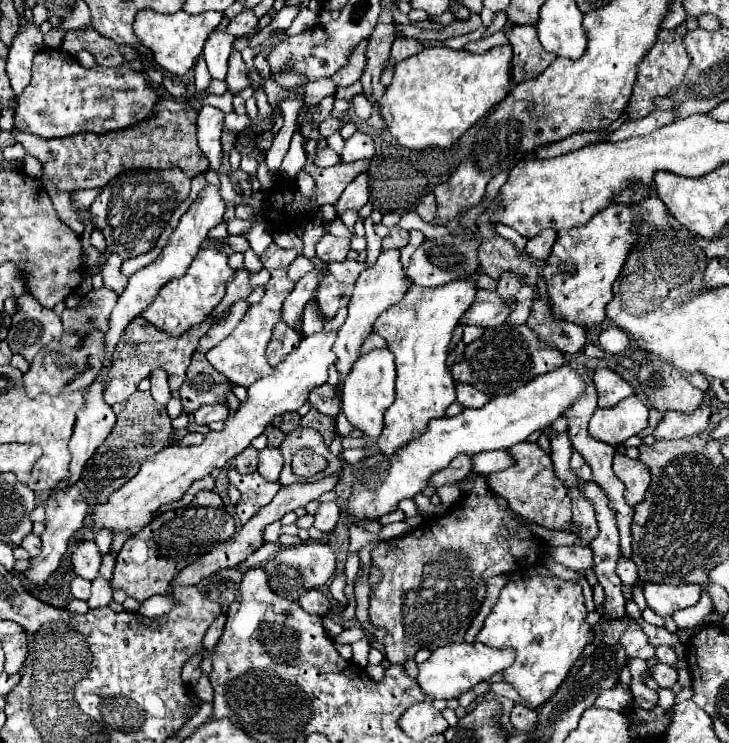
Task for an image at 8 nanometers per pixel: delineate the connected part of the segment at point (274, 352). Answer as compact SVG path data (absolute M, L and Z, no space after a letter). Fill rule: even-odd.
M278 322L274 328L274 338L270 340L266 348L266 360L270 366L276 366L280 360L284 360L286 354L292 352L300 344L302 336L298 336L292 328L288 328L284 322Z

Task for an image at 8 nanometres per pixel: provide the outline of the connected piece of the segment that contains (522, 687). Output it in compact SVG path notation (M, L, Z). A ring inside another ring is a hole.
M528 578L522 582L508 582L502 592L500 600L494 606L492 614L486 618L484 628L478 632L476 642L492 646L492 648L512 648L516 658L514 664L506 670L502 670L504 682L508 682L522 698L522 706L530 710L538 710L542 704L546 704L560 684L566 680L572 664L580 658L584 646L592 640L592 628L586 624L586 614L588 610L584 608L584 598L582 598L582 588L576 586L574 582L566 582L560 578Z

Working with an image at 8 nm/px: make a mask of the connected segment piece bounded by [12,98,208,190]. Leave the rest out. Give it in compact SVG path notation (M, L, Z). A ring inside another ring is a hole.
M162 98L156 106L154 118L150 118L134 128L128 128L128 130L118 130L118 132L108 132L108 134L82 132L82 134L74 134L72 138L54 138L54 140L36 138L32 134L16 134L16 130L12 130L12 134L26 148L28 154L36 156L44 164L44 176L48 176L56 184L58 190L86 190L86 188L102 188L114 176L118 176L126 170L132 170L132 168L152 168L152 170L180 168L180 170L184 170L184 174L188 174L188 178L204 174L208 170L208 158L198 148L196 118L198 118L198 112L186 100Z

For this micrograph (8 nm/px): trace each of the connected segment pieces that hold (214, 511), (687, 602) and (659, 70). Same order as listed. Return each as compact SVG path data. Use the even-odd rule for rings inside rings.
M198 492L194 500L178 510L158 514L140 534L128 538L118 552L112 576L112 590L124 590L130 598L144 602L154 594L166 594L172 578L184 566L192 564L206 550L226 542L236 532L234 518L226 512L222 498L216 492Z
M646 584L644 596L648 600L648 606L658 616L672 616L676 610L694 606L700 600L702 586L698 584Z
M660 30L658 32L658 40L656 44L648 50L648 56L642 58L642 62L638 64L638 72L636 72L636 84L632 90L632 98L628 102L626 114L630 116L630 120L638 120L644 118L646 114L650 114L652 110L656 110L654 106L654 98L656 96L668 96L672 88L676 88L676 84L682 82L688 66L690 66L690 54L686 52L686 46L682 42L682 38L674 32L674 30Z

